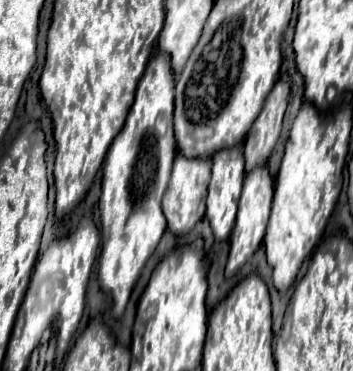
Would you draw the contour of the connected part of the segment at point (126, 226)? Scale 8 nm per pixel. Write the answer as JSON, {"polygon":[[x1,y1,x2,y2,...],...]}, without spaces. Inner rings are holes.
{"polygon":[[158,52,150,58,146,72,138,84,136,100,130,108,130,114,126,118,124,128,114,138,106,162,104,162,104,176,100,196,101,214,101,251,98,257,98,280,102,292,108,292,112,296,112,316,122,318,126,304,130,300,130,294,134,290,136,280,140,278,140,272,146,264,146,260,156,250,164,230,166,230,166,216,162,212,162,196,170,182,172,162,176,156,176,140,174,140,174,128,172,128,172,114,174,114,174,72,170,68,170,56,164,52]]}

